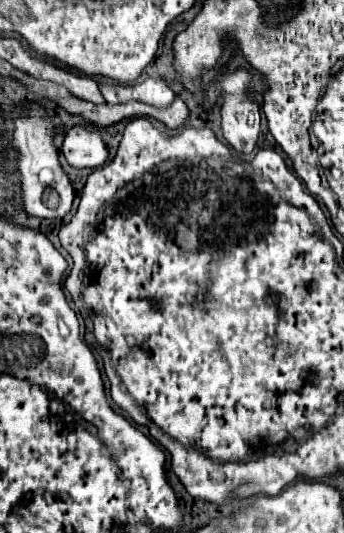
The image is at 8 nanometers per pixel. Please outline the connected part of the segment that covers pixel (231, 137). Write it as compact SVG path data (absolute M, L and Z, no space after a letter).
M238 70L222 78L224 104L222 104L222 132L228 144L242 154L250 154L256 148L260 134L260 108L248 98L246 88L250 74Z

